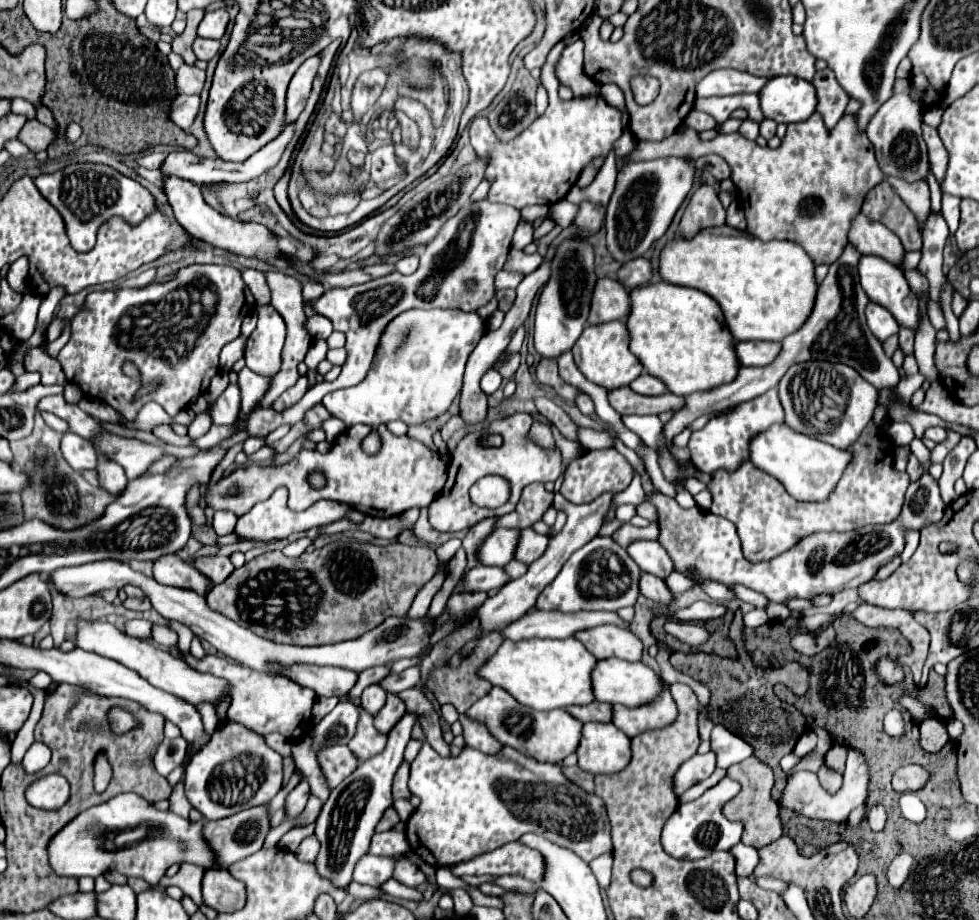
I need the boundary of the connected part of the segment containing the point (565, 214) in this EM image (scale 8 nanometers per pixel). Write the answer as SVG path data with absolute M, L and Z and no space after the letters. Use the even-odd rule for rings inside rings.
M560 200L560 202L556 202L556 204L550 206L550 212L552 212L554 222L556 222L558 226L566 228L566 226L570 226L570 224L574 222L576 212L578 212L578 204L572 204L572 202L568 202L568 200Z

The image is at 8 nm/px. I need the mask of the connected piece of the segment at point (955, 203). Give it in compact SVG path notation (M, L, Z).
M942 194L941 212L944 212L944 218L946 218L946 222L948 222L950 234L956 234L956 228L959 227L960 202L961 199L956 196Z

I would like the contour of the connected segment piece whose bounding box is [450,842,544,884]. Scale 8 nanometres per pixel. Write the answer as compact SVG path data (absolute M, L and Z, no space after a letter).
M518 842L504 844L492 852L484 852L484 856L476 856L476 860L462 860L460 864L452 864L450 872L460 876L506 876L516 874L534 884L544 880L544 858L534 848L528 848Z

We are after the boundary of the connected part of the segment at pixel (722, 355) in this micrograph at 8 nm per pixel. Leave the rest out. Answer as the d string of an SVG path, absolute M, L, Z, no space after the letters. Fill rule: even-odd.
M650 282L638 290L630 290L630 302L630 350L640 358L646 372L660 378L672 394L708 392L736 380L736 372L740 370L734 350L736 342L712 296L670 282Z

